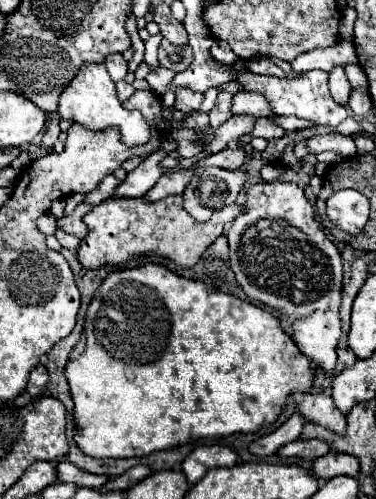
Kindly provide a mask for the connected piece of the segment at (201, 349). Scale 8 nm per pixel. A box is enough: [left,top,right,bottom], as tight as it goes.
[64,263,312,459]

